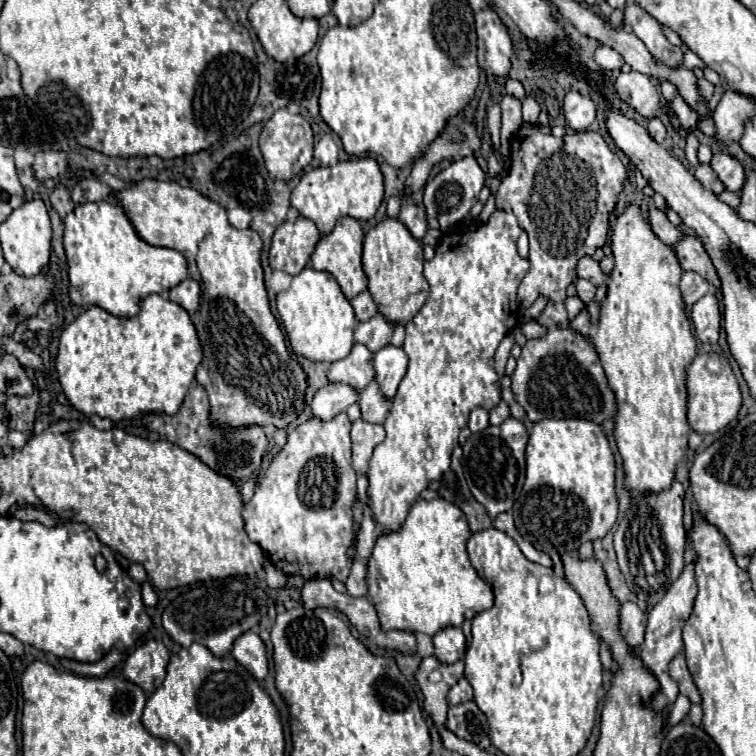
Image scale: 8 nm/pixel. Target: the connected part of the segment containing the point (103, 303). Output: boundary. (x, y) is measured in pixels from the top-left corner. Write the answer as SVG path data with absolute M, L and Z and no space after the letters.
M98 201L78 205L69 213L64 223L64 249L70 277L70 299L76 305L90 307L98 305L116 317L132 317L140 309L140 301L144 301L152 293L164 293L176 287L180 281L188 277L188 263L182 253L176 249L154 247L148 245L134 229L126 211L118 203Z

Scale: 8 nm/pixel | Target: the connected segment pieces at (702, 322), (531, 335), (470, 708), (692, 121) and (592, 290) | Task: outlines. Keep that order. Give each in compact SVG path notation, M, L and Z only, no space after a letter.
M714 293L704 295L698 303L694 303L692 307L692 315L690 315L694 329L696 329L696 337L702 343L718 343L718 335L720 335L720 305Z
M526 321L526 323L520 323L520 331L524 333L526 339L538 339L546 333L546 329L538 323L538 321Z
M466 701L454 707L448 707L448 721L446 727L460 739L478 743L482 737L488 735L488 721L486 715L478 709L474 701Z
M676 97L676 99L674 99L672 103L668 103L668 105L670 105L670 109L678 115L680 125L682 125L686 131L690 131L690 129L696 127L696 113L690 111L690 107L688 107L680 97Z
M576 279L576 289L578 289L578 297L584 301L584 305L590 305L594 301L596 295L596 287L586 281L586 279Z

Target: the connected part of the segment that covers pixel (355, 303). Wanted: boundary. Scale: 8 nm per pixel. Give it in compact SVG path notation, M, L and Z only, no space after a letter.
M368 289L358 293L354 299L350 299L350 303L354 307L354 313L356 313L358 321L368 321L370 317L374 317L378 313L378 305L374 303L372 293Z

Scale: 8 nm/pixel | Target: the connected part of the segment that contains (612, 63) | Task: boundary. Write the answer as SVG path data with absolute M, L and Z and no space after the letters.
M600 45L594 53L594 61L602 67L602 69L610 69L610 71L618 71L624 65L624 59L620 57L618 51L614 51L608 45Z

